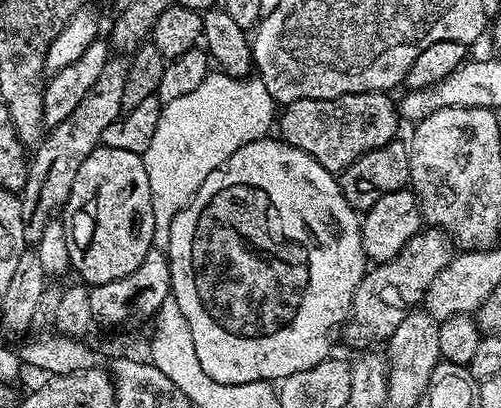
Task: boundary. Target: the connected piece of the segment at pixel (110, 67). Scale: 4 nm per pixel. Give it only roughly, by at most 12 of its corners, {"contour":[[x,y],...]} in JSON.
{"contour":[[110,58],[42,139],[19,196],[36,246],[69,203],[103,130],[123,115],[129,65]]}

